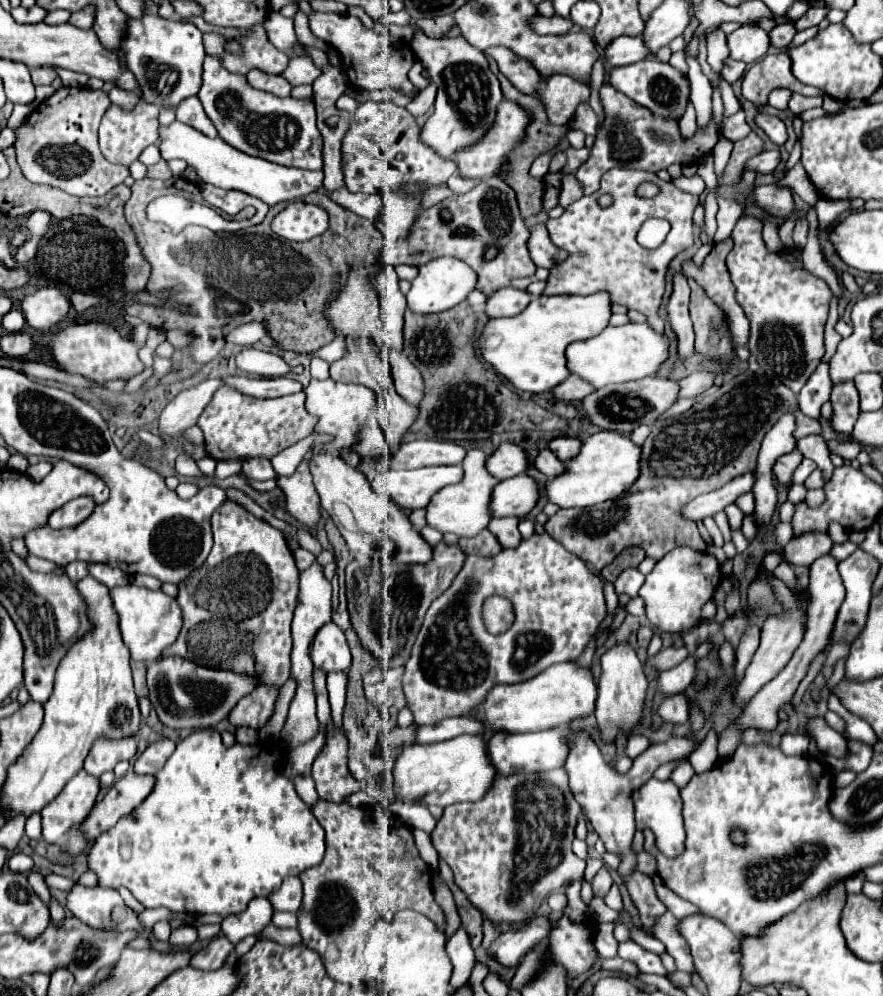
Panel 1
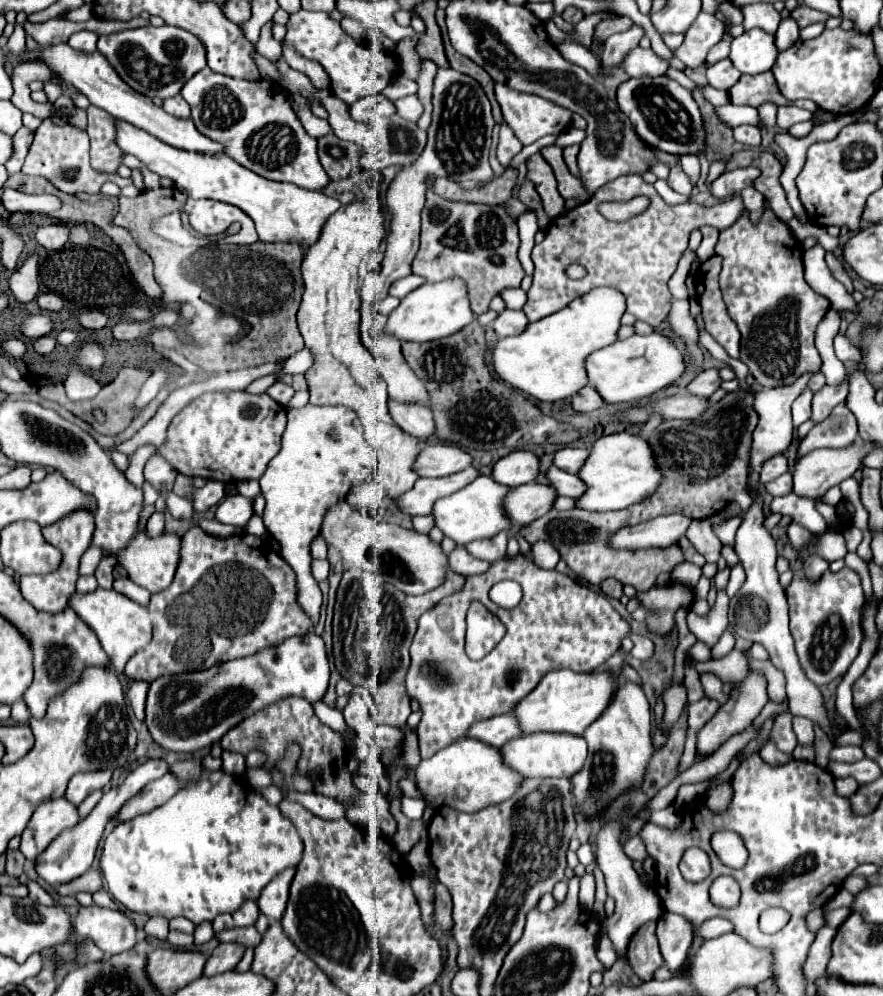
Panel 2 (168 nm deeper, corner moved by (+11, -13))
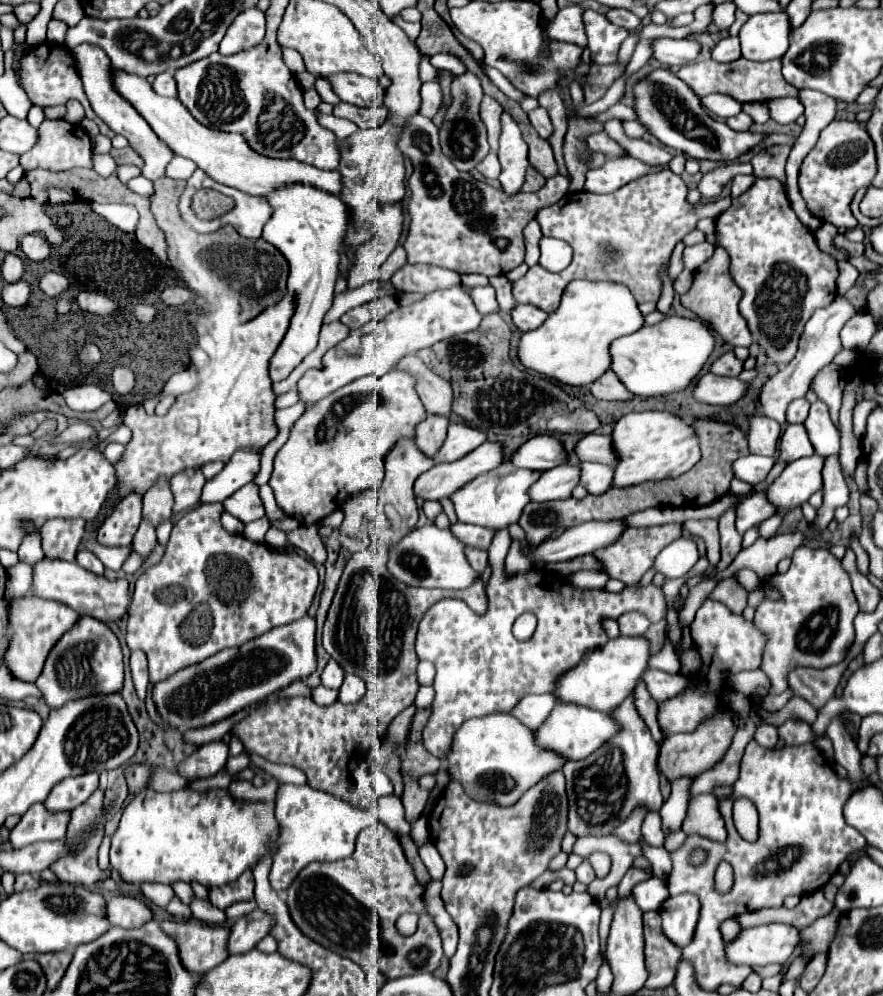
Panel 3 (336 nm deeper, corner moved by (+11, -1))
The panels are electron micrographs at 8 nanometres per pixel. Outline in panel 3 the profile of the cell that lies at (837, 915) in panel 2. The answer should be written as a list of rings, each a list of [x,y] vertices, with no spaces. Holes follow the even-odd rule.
[[[816,890],[814,894],[802,896],[800,904],[796,908],[792,908],[792,910],[788,910],[788,908],[758,910],[758,912],[736,916],[736,922],[742,928],[748,928],[748,926],[756,926],[756,924],[766,924],[766,922],[778,920],[778,922],[786,922],[786,924],[792,924],[796,928],[802,928],[802,926],[812,924],[816,918],[830,914],[832,910],[834,910],[834,904],[824,898],[822,890]]]

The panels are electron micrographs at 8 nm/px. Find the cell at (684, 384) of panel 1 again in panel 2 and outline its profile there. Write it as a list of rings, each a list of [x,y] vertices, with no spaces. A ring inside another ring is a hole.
[[[710,368],[710,370],[704,370],[702,374],[698,374],[690,386],[688,386],[688,392],[690,394],[696,394],[696,396],[712,396],[722,384],[722,378],[718,374],[716,368]]]

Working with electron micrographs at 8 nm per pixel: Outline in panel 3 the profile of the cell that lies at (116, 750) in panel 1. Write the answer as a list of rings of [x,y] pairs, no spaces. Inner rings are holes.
[[[96,772],[66,778],[52,788],[52,792],[46,798],[46,806],[52,812],[72,810],[80,802],[84,802],[88,798],[88,794],[92,794],[92,790],[96,790],[96,788],[98,788],[98,774]]]

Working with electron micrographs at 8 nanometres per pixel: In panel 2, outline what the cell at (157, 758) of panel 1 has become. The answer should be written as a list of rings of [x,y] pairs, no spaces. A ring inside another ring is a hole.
[[[146,760],[144,764],[140,764],[136,770],[132,770],[126,780],[118,786],[118,788],[110,788],[110,792],[106,792],[102,796],[102,800],[98,802],[98,806],[90,812],[88,818],[80,820],[78,826],[74,826],[72,830],[64,830],[38,858],[36,858],[36,872],[42,880],[46,880],[50,886],[58,886],[58,884],[66,884],[78,876],[82,876],[84,872],[88,872],[88,868],[92,866],[94,862],[94,856],[96,856],[96,848],[98,848],[98,842],[104,834],[104,828],[106,824],[120,812],[120,808],[124,806],[124,802],[128,802],[130,798],[134,798],[148,782],[156,780],[156,778],[162,778],[164,774],[168,772],[168,764],[164,760]]]

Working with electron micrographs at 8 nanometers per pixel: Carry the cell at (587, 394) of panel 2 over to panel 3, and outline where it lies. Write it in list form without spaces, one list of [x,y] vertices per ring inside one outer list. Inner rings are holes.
[[[606,370],[596,382],[588,386],[588,392],[598,400],[630,400],[632,394],[622,386],[622,382],[612,374],[612,370]]]

